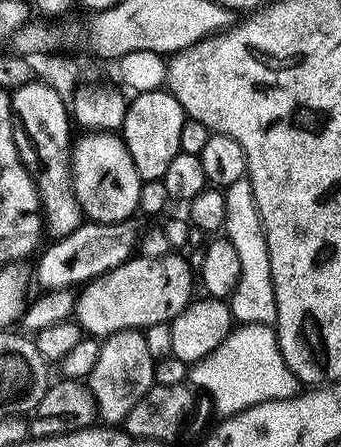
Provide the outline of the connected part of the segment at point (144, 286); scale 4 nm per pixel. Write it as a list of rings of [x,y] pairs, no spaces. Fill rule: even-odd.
[[[177,253],[164,255],[162,259],[132,257],[80,288],[81,296],[75,299],[76,322],[81,324],[82,332],[93,337],[131,331],[131,325],[135,325],[131,321],[137,321],[137,317],[147,317],[147,309],[159,309],[159,305],[167,303],[163,293],[169,295],[171,291],[173,299],[173,289],[183,289],[183,269],[191,269],[191,265],[183,265],[183,257]]]

